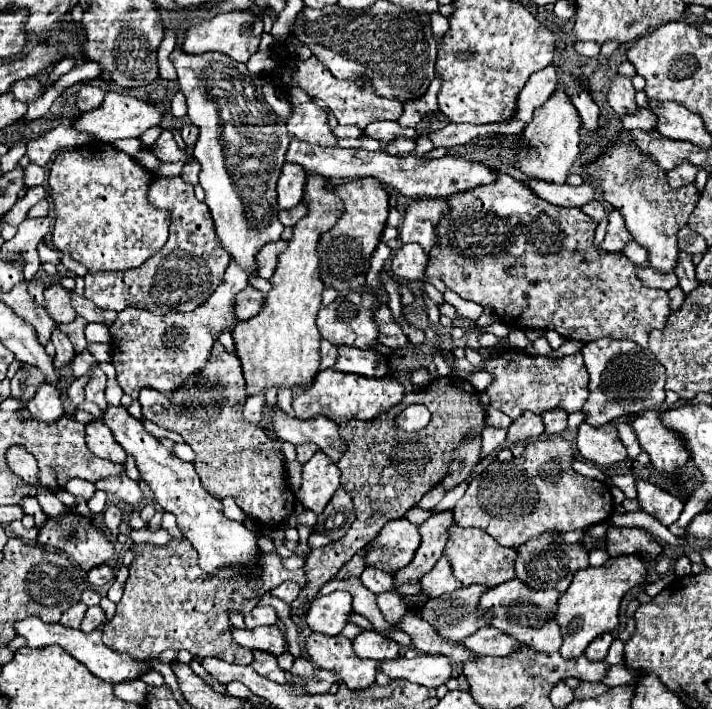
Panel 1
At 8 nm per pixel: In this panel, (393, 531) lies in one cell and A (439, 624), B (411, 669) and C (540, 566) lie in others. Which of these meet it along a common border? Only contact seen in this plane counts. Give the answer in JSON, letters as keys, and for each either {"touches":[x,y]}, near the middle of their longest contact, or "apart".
{"A":"apart","B":"apart","C":"apart"}

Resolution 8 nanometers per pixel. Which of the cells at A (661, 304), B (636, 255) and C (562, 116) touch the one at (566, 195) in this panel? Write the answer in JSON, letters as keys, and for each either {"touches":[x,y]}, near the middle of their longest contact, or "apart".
{"A":{"touches":[546,199]},"B":"apart","C":{"touches":[547,182]}}

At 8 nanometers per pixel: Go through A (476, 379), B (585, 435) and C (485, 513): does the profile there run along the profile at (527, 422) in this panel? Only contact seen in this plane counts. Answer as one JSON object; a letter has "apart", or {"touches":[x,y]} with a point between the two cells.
{"A":"apart","B":"apart","C":{"touches":[535,439]}}

